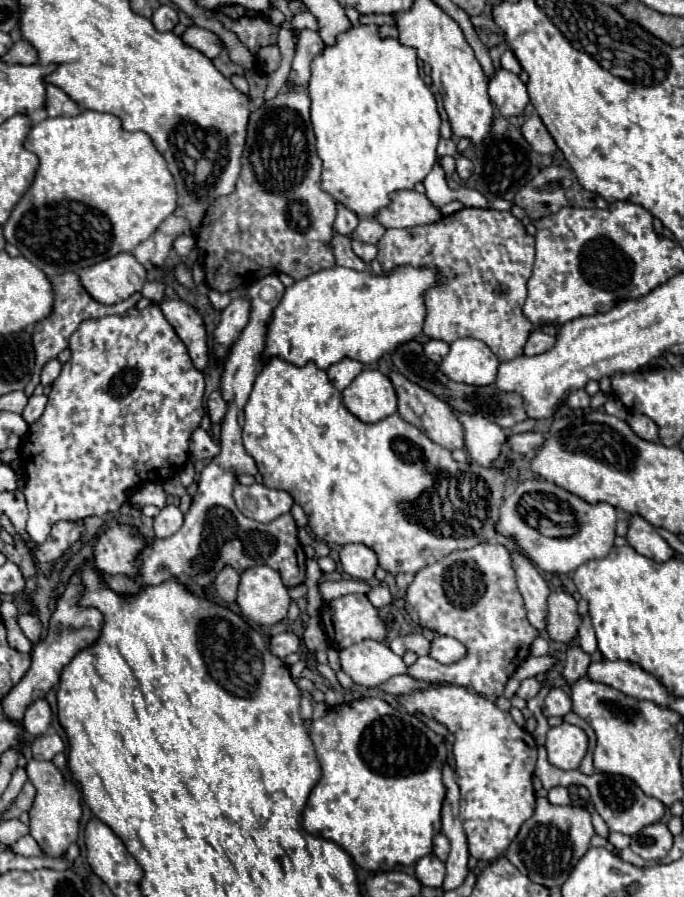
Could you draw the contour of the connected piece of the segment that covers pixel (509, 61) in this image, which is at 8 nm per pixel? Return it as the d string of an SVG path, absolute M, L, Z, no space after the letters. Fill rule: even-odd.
M506 50L506 52L502 54L502 66L504 66L506 70L510 70L510 72L516 72L516 74L522 72L522 66L520 66L520 62L516 60L516 56L514 56L512 50Z

